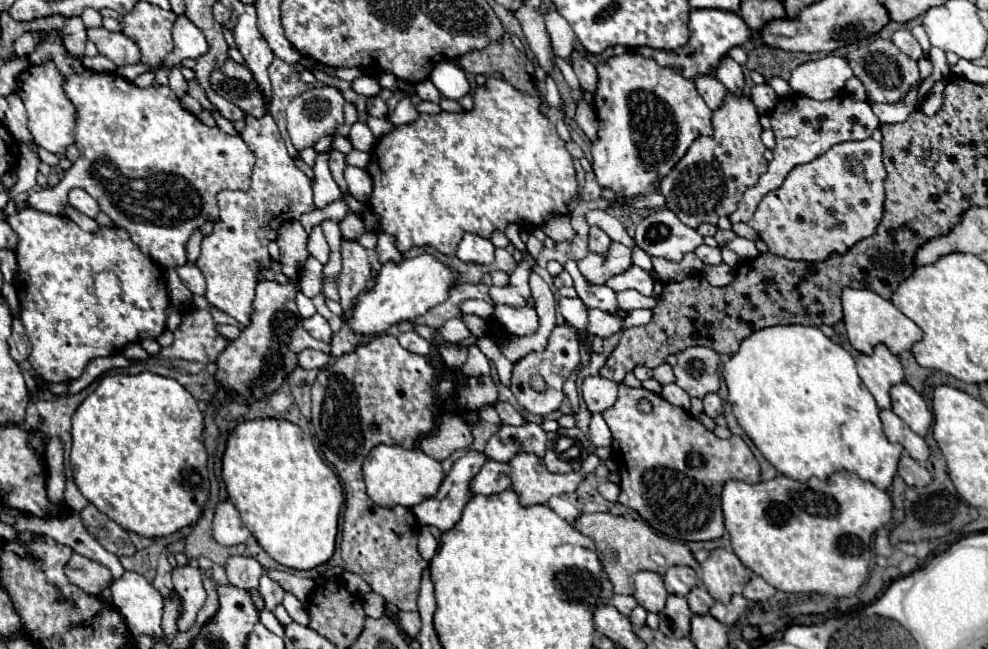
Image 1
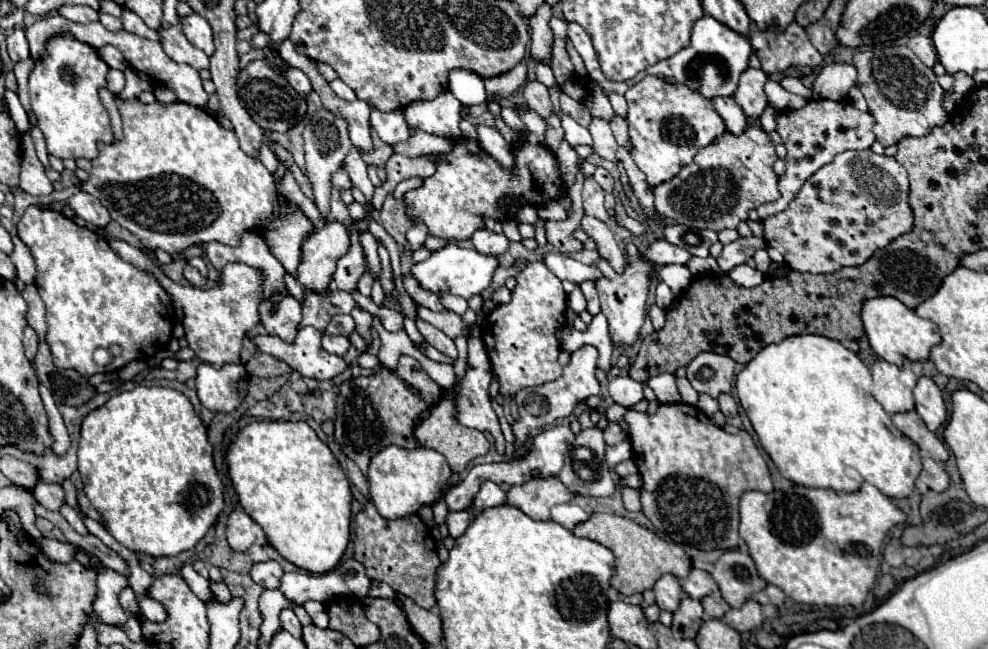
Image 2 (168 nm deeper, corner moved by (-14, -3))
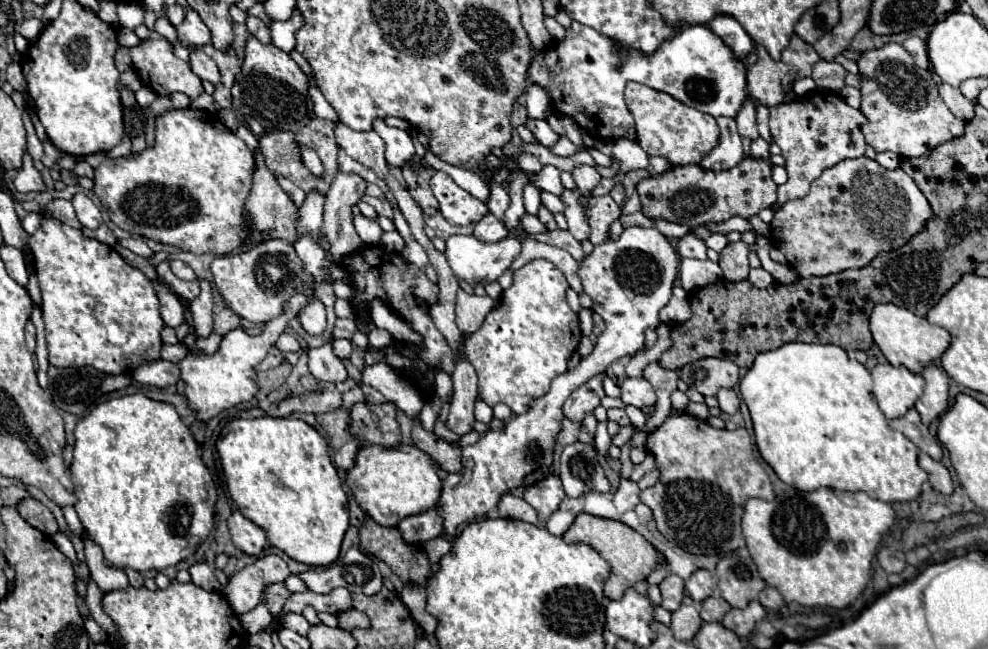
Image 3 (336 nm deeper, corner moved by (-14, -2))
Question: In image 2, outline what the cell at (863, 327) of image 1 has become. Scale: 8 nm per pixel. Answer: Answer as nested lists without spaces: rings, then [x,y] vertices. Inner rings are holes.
[[[895,297],[867,299],[863,303],[863,327],[869,337],[871,349],[887,363],[893,363],[899,367],[903,365],[903,359],[909,359],[909,361],[929,359],[929,351],[941,343],[939,327],[933,321],[917,317],[915,311],[905,307]]]

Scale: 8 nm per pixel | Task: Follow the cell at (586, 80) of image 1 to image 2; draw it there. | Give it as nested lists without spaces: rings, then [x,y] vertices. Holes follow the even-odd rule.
[[[609,95],[609,101],[613,105],[615,115],[619,115],[619,117],[625,117],[627,115],[627,101],[625,101],[623,95]]]

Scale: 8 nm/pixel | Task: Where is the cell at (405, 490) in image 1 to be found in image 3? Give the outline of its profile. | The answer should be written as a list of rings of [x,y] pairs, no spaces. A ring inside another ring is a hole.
[[[369,446],[359,450],[355,466],[347,472],[347,484],[367,516],[381,526],[397,526],[399,520],[437,506],[441,498],[441,478],[437,470],[437,462],[417,446]]]

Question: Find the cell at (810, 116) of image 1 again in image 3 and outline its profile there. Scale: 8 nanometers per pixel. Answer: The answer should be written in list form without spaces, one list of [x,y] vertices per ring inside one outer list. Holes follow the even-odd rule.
[[[817,90],[807,98],[795,98],[789,104],[773,106],[769,116],[769,128],[773,142],[781,148],[789,180],[779,186],[775,208],[781,208],[789,200],[803,198],[815,178],[825,168],[835,166],[845,158],[859,158],[865,154],[867,142],[861,134],[861,124],[867,122],[861,110],[851,108],[839,94]]]

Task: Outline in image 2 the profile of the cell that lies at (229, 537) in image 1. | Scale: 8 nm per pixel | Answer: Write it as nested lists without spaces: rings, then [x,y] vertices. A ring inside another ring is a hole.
[[[235,509],[227,519],[227,541],[233,551],[247,551],[251,545],[267,545],[267,535],[243,509]]]

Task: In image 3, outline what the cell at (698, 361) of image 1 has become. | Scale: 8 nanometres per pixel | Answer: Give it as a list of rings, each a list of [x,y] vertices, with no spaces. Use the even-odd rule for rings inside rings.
[[[703,358],[703,360],[691,362],[683,366],[679,374],[689,388],[695,388],[703,396],[715,396],[719,388],[733,388],[739,382],[739,366],[727,358]]]

